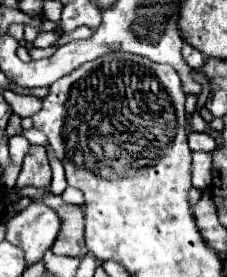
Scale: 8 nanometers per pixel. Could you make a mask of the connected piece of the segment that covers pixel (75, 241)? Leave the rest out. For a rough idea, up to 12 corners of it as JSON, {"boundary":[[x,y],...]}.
{"boundary":[[47,193],[63,227],[53,253],[85,257],[85,219],[79,205]]}

